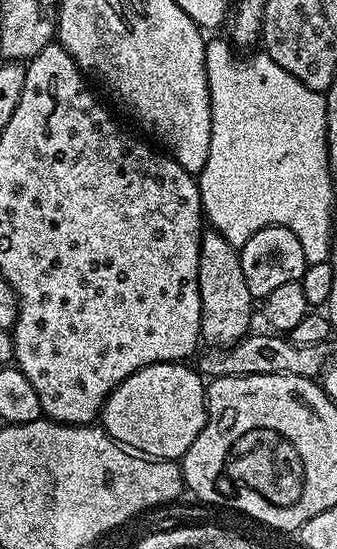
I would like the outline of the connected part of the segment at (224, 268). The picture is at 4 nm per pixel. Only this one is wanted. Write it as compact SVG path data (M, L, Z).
M211 229L201 234L198 283L202 305L201 338L209 348L229 349L247 336L254 300L247 288L246 277L243 276L237 248L232 247L224 237Z

